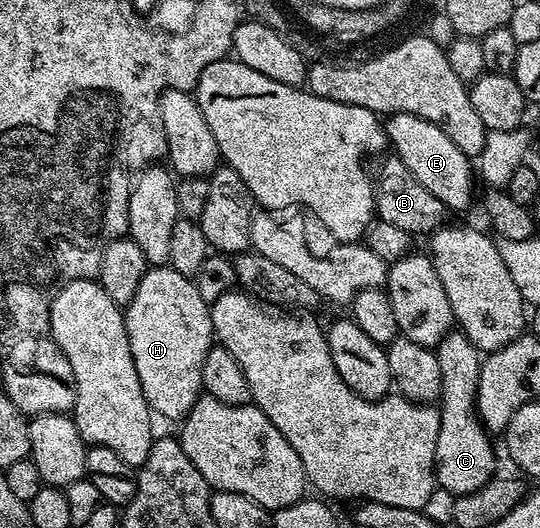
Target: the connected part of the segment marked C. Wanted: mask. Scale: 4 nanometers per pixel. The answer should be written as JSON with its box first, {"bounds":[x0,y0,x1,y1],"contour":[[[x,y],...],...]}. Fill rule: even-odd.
{"bounds":[434,330,496,497],"contour":[[[458,330],[448,332],[439,341],[434,353],[441,366],[435,479],[438,487],[451,492],[454,497],[464,496],[485,486],[485,482],[492,479],[496,471],[495,452],[491,449],[492,437],[475,410],[481,353],[473,346],[473,342],[469,342],[467,335]]]}

